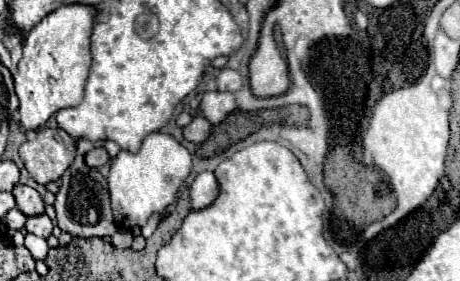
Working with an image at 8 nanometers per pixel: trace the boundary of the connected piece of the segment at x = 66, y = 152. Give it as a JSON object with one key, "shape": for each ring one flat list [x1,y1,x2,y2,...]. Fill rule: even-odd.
{"shape":[[41,128,19,148,29,176,37,184,59,180,77,156,77,142,61,128]]}

